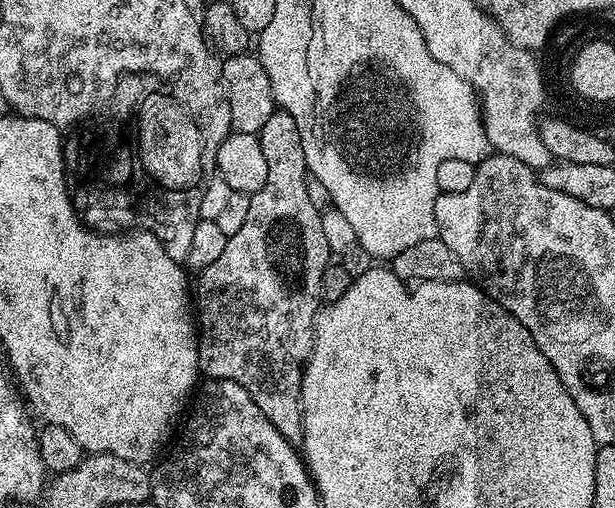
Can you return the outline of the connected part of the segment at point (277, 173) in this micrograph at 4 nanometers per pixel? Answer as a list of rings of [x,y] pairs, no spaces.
[[[275,110],[271,118],[267,118],[263,130],[259,133],[259,139],[263,146],[263,159],[267,162],[267,182],[259,191],[249,196],[249,209],[247,210],[247,222],[243,222],[239,234],[229,237],[227,246],[223,250],[223,255],[214,264],[200,269],[197,280],[197,292],[195,288],[195,320],[199,325],[199,335],[197,338],[197,367],[202,377],[210,380],[230,380],[239,382],[247,394],[263,410],[263,414],[283,438],[287,438],[290,444],[297,446],[303,440],[303,421],[301,419],[301,374],[305,371],[305,364],[309,361],[309,355],[313,352],[313,337],[315,335],[315,325],[317,313],[322,307],[323,285],[325,282],[325,268],[331,263],[331,251],[328,248],[327,240],[323,236],[321,221],[322,209],[313,201],[309,193],[310,177],[307,175],[305,167],[305,155],[303,154],[303,138],[299,138],[299,126],[295,126],[295,118],[291,114]]]

